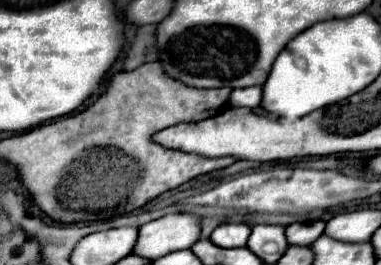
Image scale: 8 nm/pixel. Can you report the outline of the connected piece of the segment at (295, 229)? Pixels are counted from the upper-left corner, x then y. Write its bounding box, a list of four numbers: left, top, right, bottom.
[285,221,325,247]

